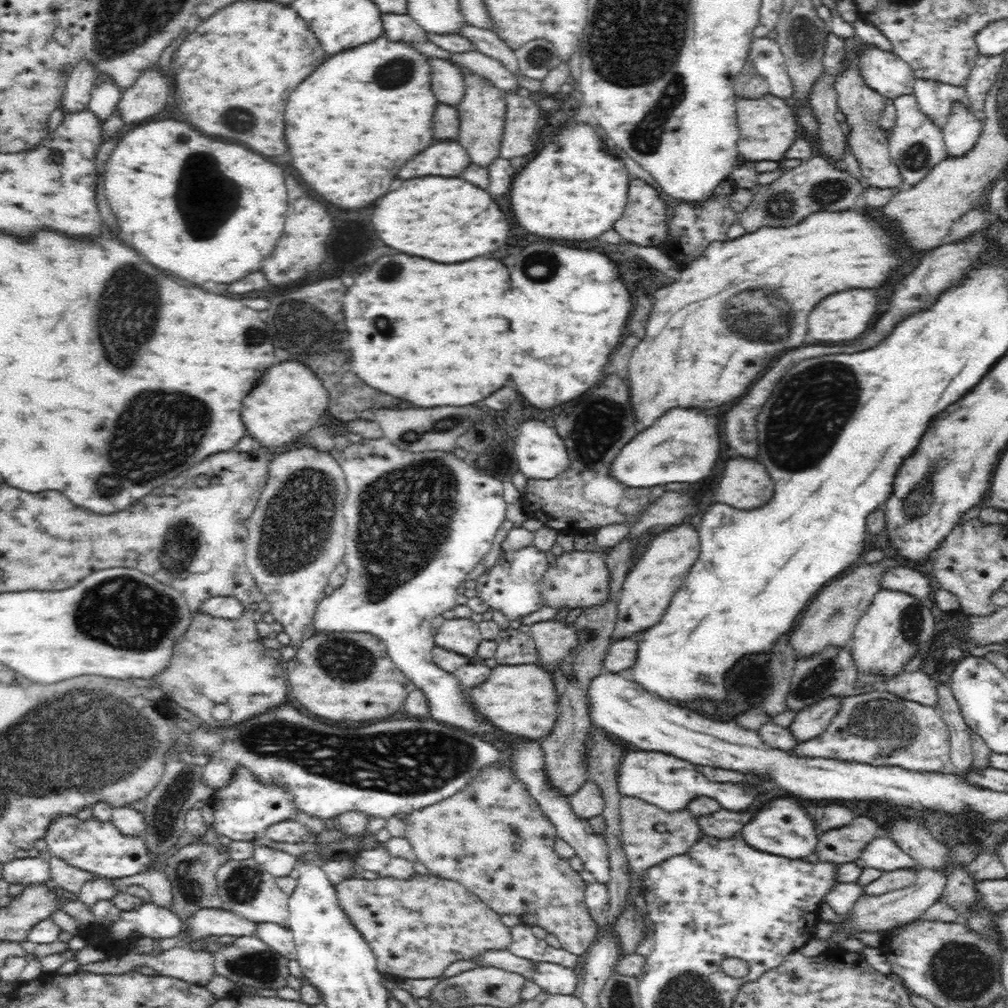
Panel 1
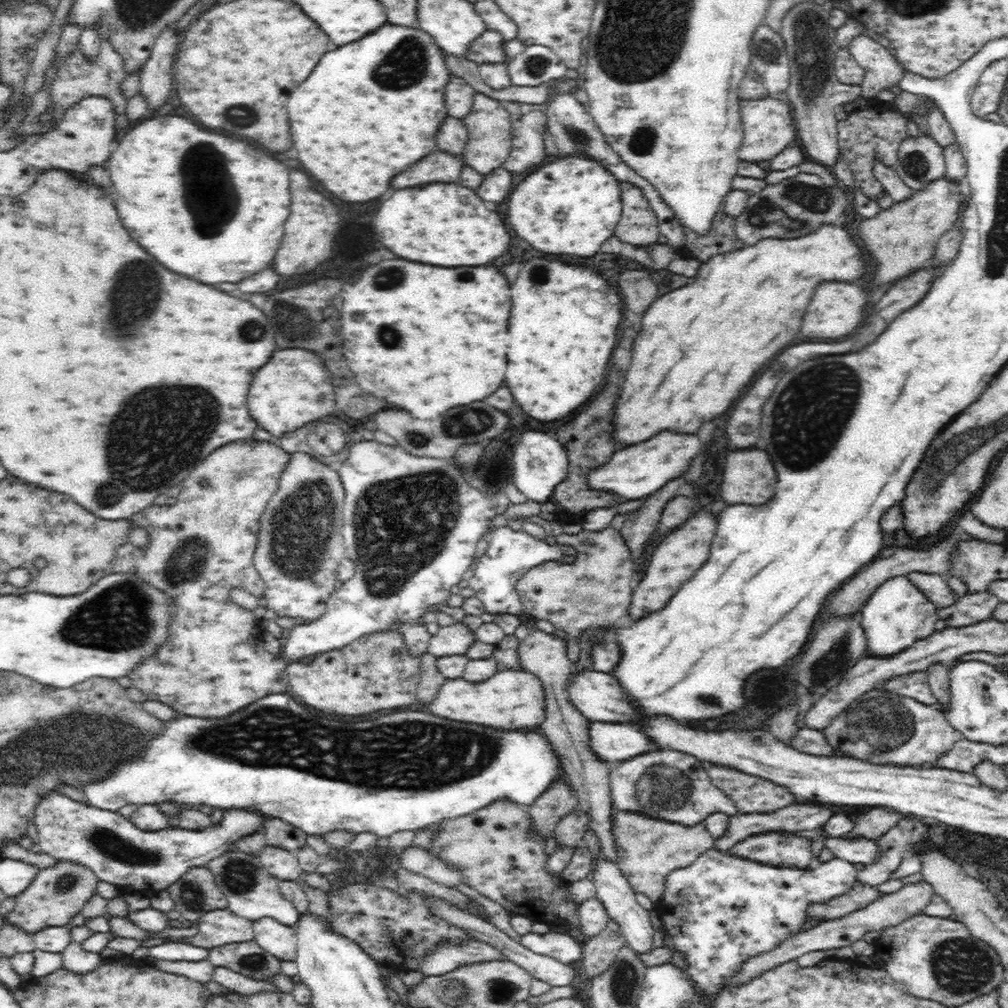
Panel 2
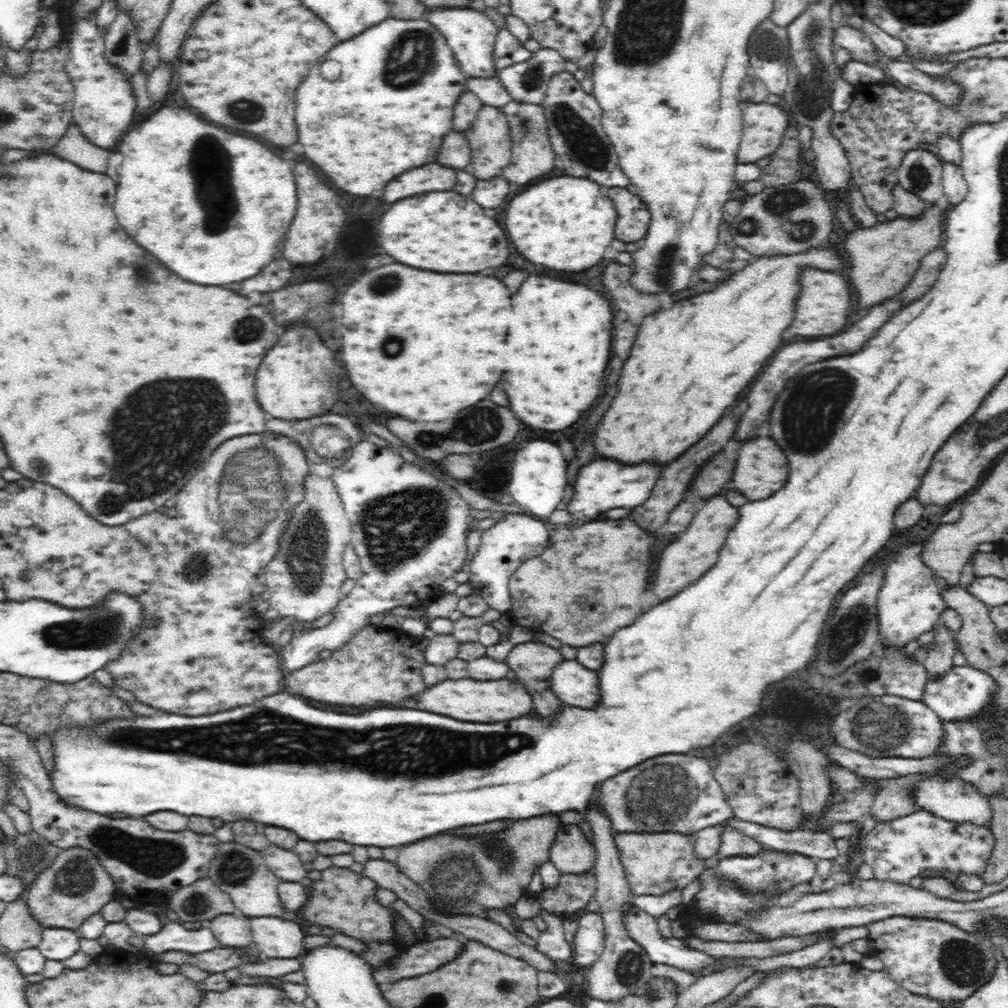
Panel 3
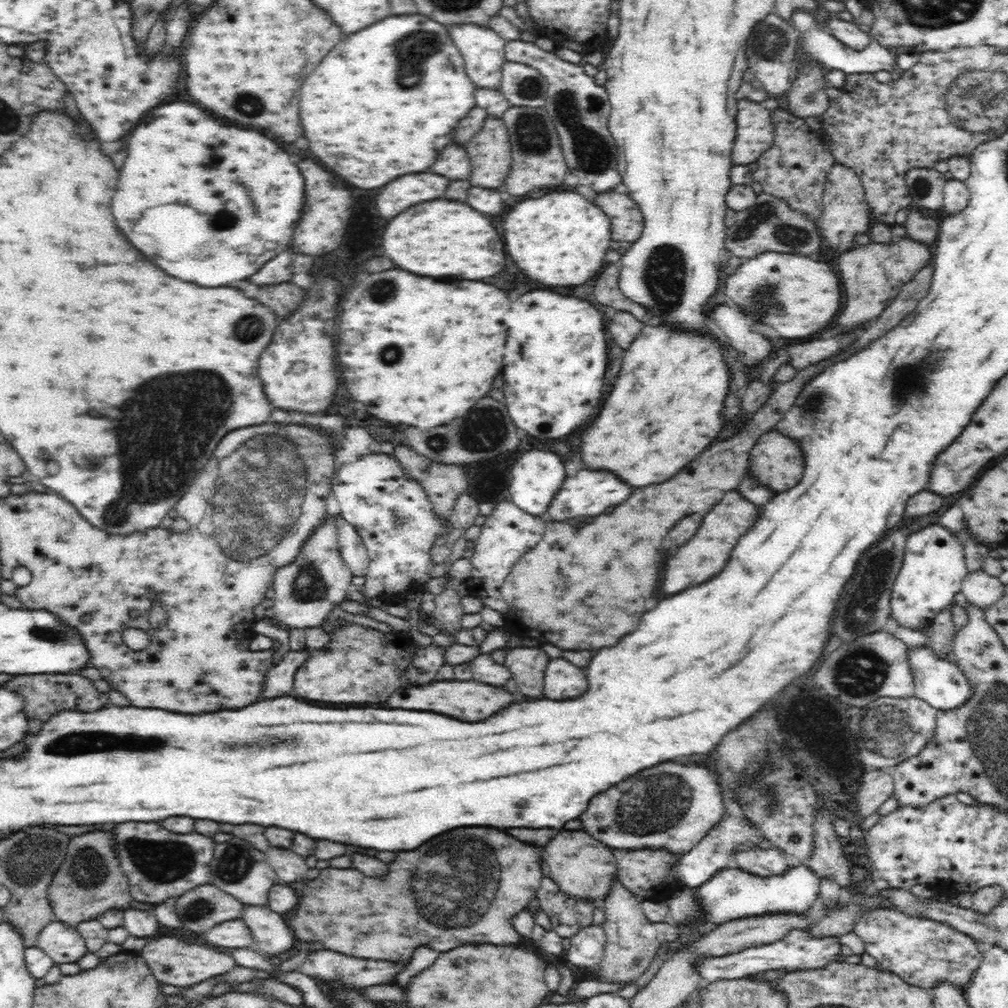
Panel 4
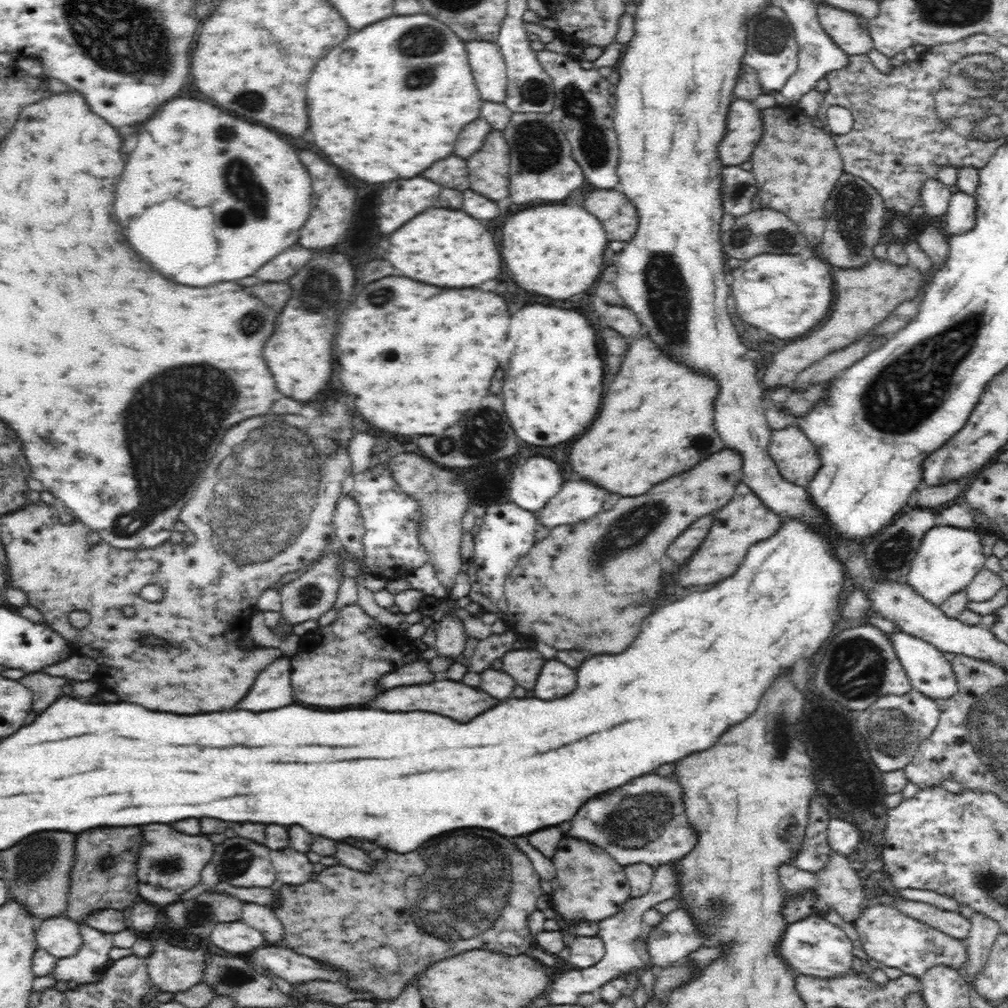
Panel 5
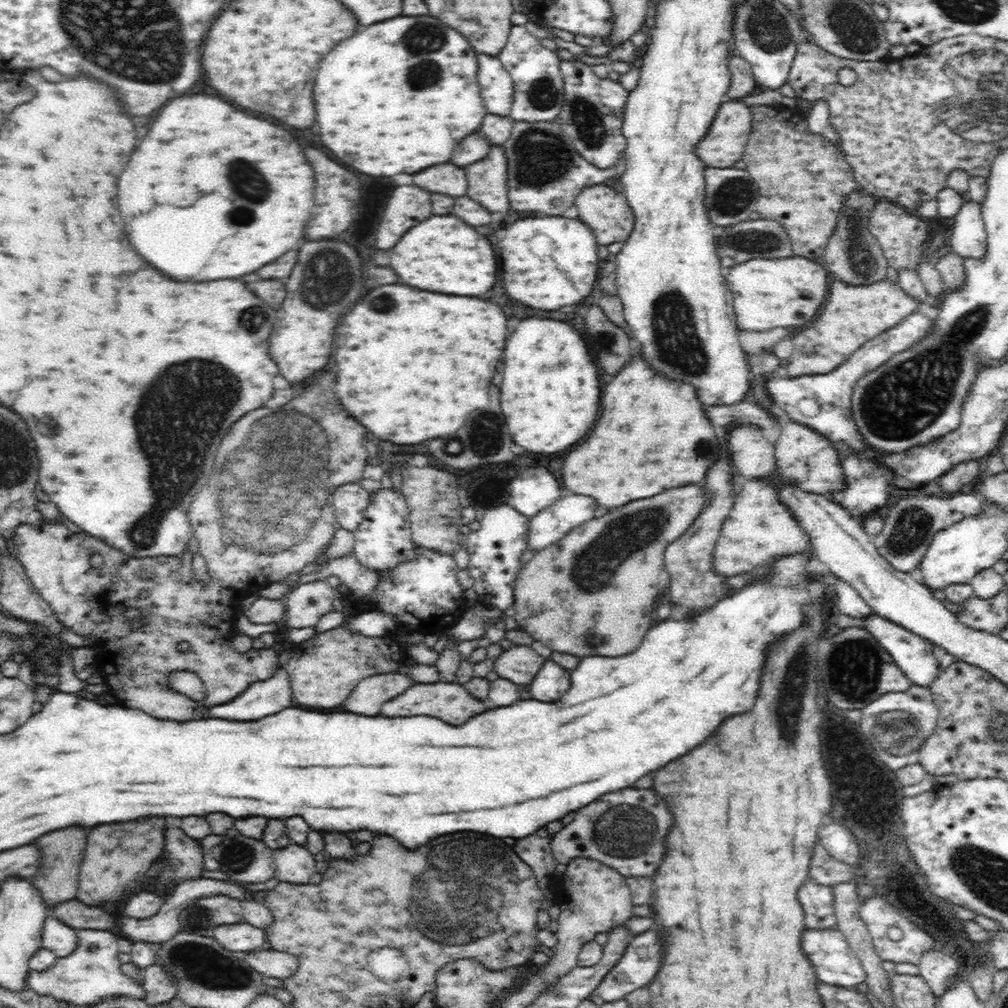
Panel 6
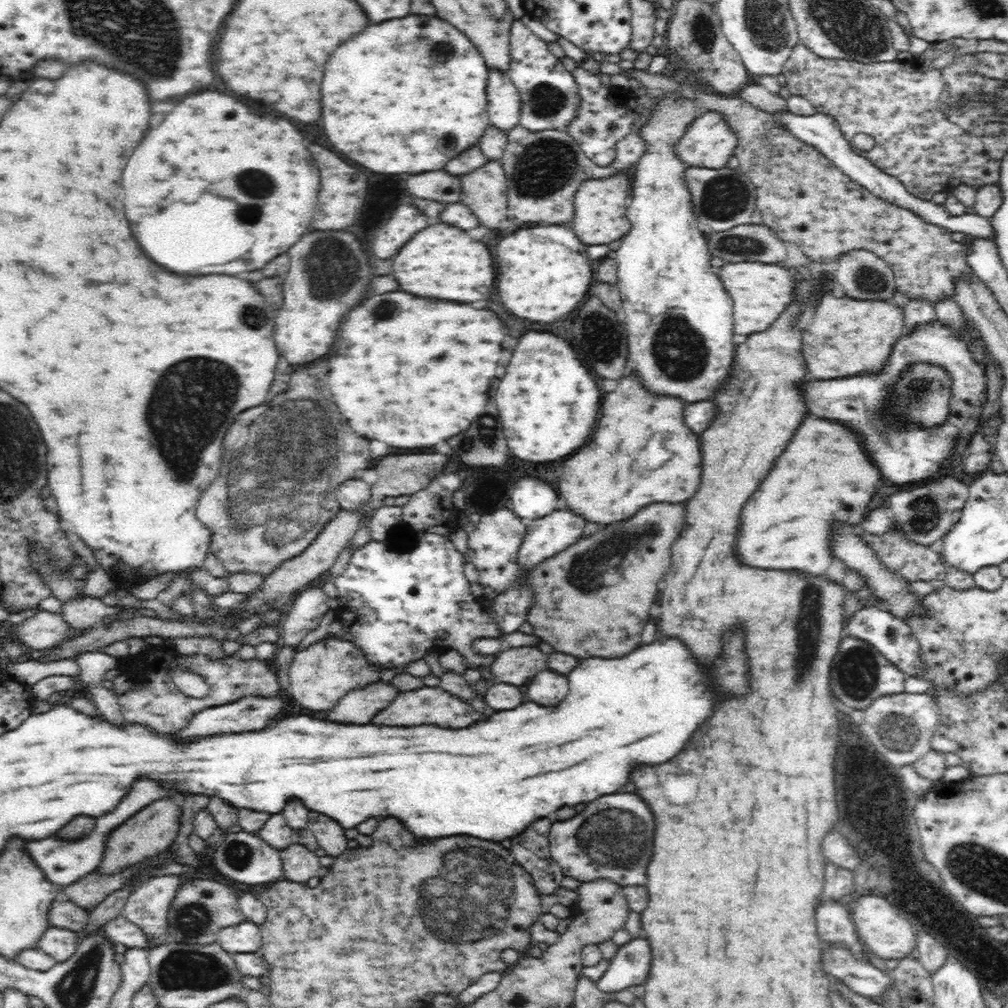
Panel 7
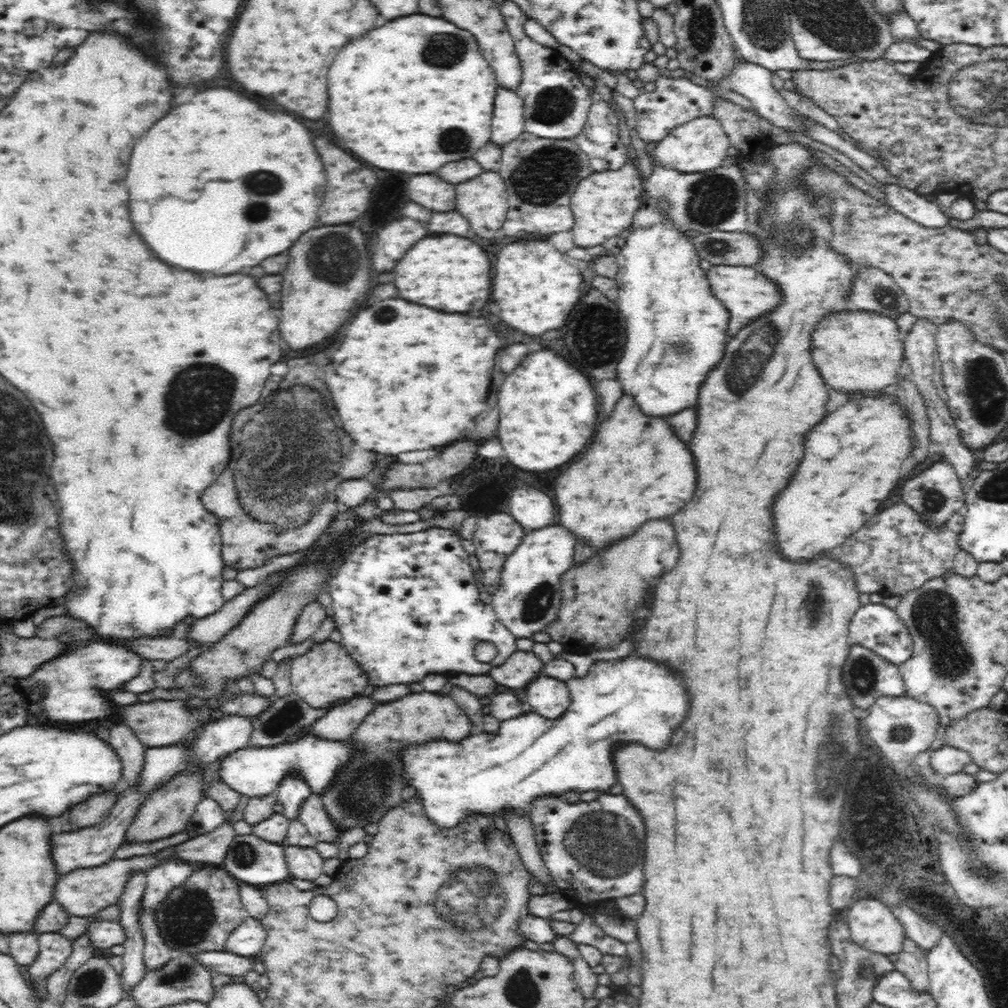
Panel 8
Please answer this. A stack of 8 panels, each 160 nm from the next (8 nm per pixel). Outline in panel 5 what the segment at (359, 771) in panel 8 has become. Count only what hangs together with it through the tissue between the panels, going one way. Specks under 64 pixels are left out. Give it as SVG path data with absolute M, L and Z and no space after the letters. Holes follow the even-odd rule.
M438 679L436 682L424 684L424 686L394 687L378 694L378 700L372 700L370 708L382 708L386 712L412 712L412 710L424 710L424 712L436 712L442 716L450 716L454 720L472 720L474 716L482 714L484 710L496 706L498 700L488 696L482 690L464 686L460 682Z

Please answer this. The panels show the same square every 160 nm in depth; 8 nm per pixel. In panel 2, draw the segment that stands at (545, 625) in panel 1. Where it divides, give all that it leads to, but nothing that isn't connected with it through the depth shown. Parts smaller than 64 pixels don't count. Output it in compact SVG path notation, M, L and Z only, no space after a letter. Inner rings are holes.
M529 629L529 634L518 644L518 658L522 670L528 670L542 680L544 700L546 701L546 718L540 724L540 730L560 755L562 770L568 778L570 786L578 797L577 808L588 815L588 828L593 830L601 841L600 855L612 863L617 862L617 844L613 835L612 799L610 792L610 766L590 747L589 720L570 702L566 684L575 670L575 663L570 661L566 653L565 640L539 629Z

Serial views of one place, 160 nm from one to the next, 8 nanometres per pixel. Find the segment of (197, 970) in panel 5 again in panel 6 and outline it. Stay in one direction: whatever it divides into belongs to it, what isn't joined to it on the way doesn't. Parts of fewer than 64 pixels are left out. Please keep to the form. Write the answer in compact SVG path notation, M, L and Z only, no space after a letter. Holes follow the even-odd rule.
M158 963L144 970L141 986L146 992L144 1000L152 1007L174 999L178 993L171 975Z

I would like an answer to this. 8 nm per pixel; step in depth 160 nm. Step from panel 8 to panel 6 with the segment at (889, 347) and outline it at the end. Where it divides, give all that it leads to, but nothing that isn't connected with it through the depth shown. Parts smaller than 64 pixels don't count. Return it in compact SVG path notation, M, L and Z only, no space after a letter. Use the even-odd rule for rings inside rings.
M836 278L830 284L828 304L820 310L820 316L806 330L793 338L794 350L784 363L782 375L796 378L802 375L829 373L840 366L866 341L881 332L894 328L921 304L898 283L882 279L867 285L852 285Z

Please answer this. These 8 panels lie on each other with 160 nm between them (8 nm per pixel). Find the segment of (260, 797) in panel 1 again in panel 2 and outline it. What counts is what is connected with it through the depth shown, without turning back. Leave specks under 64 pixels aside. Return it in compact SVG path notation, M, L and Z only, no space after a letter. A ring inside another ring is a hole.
M58 791L42 796L42 802L36 806L33 822L38 832L38 844L41 852L60 860L69 860L76 864L87 866L100 881L119 886L124 891L145 892L156 890L160 892L172 883L184 878L192 868L206 866L213 858L224 854L230 844L235 844L242 836L258 832L264 828L264 815L246 810L230 810L224 812L222 822L210 825L201 831L192 831L168 827L159 831L146 831L138 828L118 812L105 811L92 805L86 805L60 794Z

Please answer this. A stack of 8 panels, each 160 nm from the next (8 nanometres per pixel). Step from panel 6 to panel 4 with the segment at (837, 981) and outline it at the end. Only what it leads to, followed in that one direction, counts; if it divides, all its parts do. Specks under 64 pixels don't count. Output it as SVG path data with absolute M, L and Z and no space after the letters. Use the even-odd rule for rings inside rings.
M790 930L782 940L776 940L772 944L748 948L741 952L730 954L730 956L720 956L720 958L702 958L696 966L696 971L707 982L718 980L737 980L745 977L758 976L760 973L770 970L802 971L820 970L826 968L828 964L836 962L842 956L841 945L838 937L824 936L824 938L812 938L809 930Z

